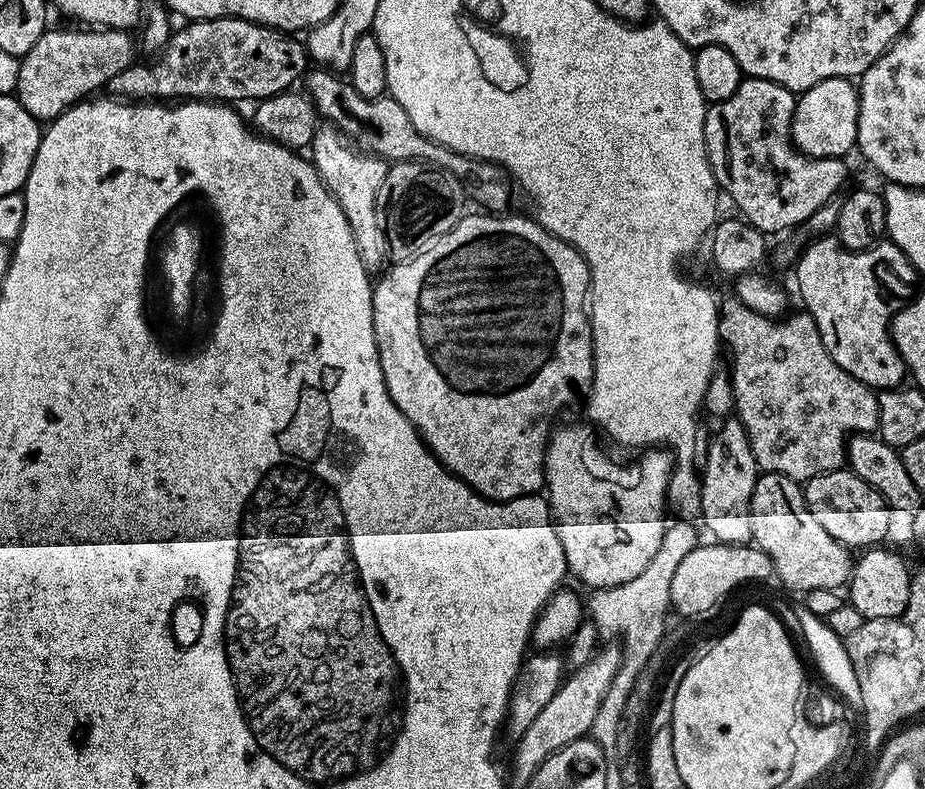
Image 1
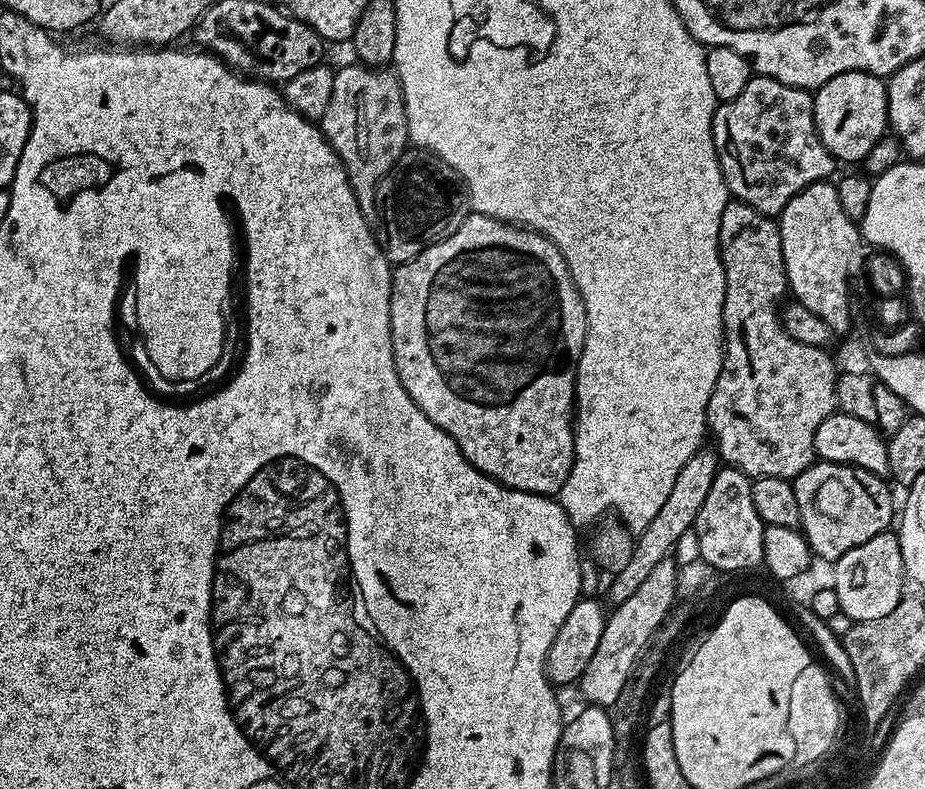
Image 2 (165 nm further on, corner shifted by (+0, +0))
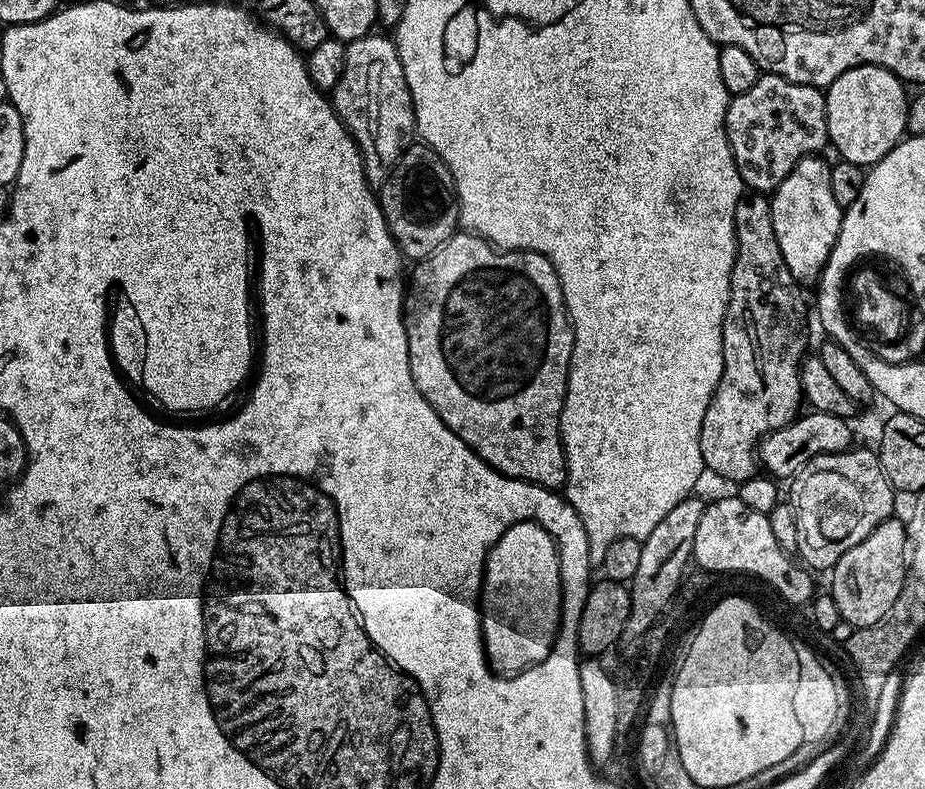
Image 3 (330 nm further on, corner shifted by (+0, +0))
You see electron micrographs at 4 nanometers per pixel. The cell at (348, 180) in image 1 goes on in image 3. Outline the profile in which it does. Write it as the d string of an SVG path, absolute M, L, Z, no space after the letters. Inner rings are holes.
M376 35L347 41L346 66L342 66L342 78L338 78L330 93L332 109L340 115L341 122L360 147L364 173L373 190L384 185L398 158L416 136L410 86L406 86L395 39Z

